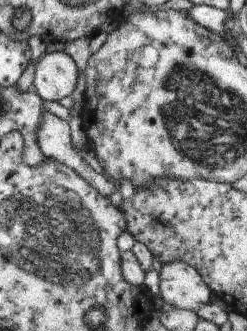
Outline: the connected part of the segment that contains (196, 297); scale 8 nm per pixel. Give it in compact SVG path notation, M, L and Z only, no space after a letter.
M173 261L160 268L160 298L176 309L196 313L209 304L211 291L201 277L185 263Z

